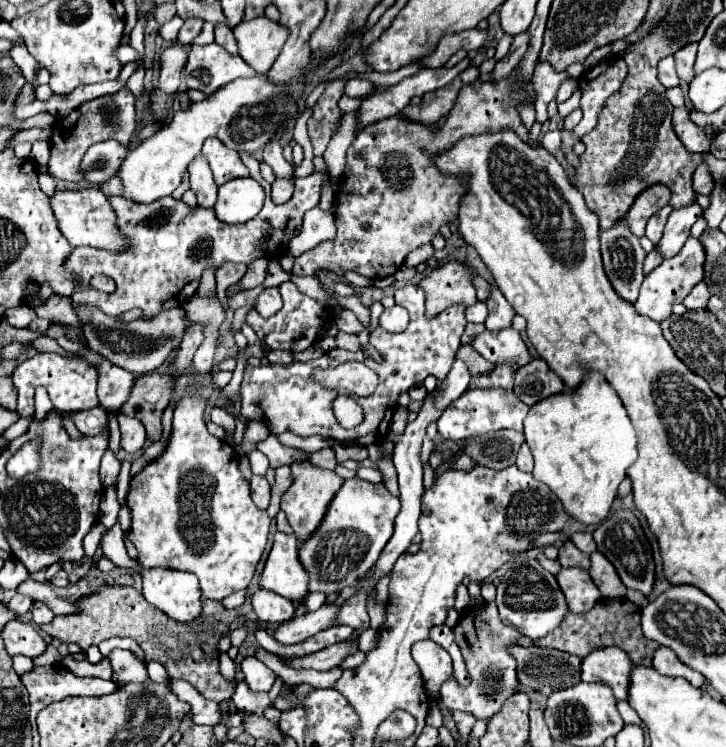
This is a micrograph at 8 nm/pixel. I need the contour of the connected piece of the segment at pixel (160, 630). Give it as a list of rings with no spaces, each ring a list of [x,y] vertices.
[[[103,585],[99,591],[85,595],[77,599],[75,603],[75,613],[71,615],[57,615],[51,623],[41,625],[41,631],[51,635],[53,639],[59,639],[63,643],[77,643],[83,651],[87,651],[91,645],[99,645],[101,641],[109,637],[131,637],[139,643],[139,647],[145,651],[147,661],[159,661],[171,679],[185,679],[191,683],[205,699],[209,701],[223,701],[231,699],[235,685],[227,683],[219,675],[219,661],[215,657],[205,655],[201,643],[197,641],[199,635],[193,629],[195,625],[201,625],[207,617],[217,617],[225,611],[221,603],[203,599],[203,611],[199,619],[191,623],[181,623],[171,617],[167,617],[163,611],[157,607],[151,607],[137,591],[135,587],[123,587],[123,585]]]

